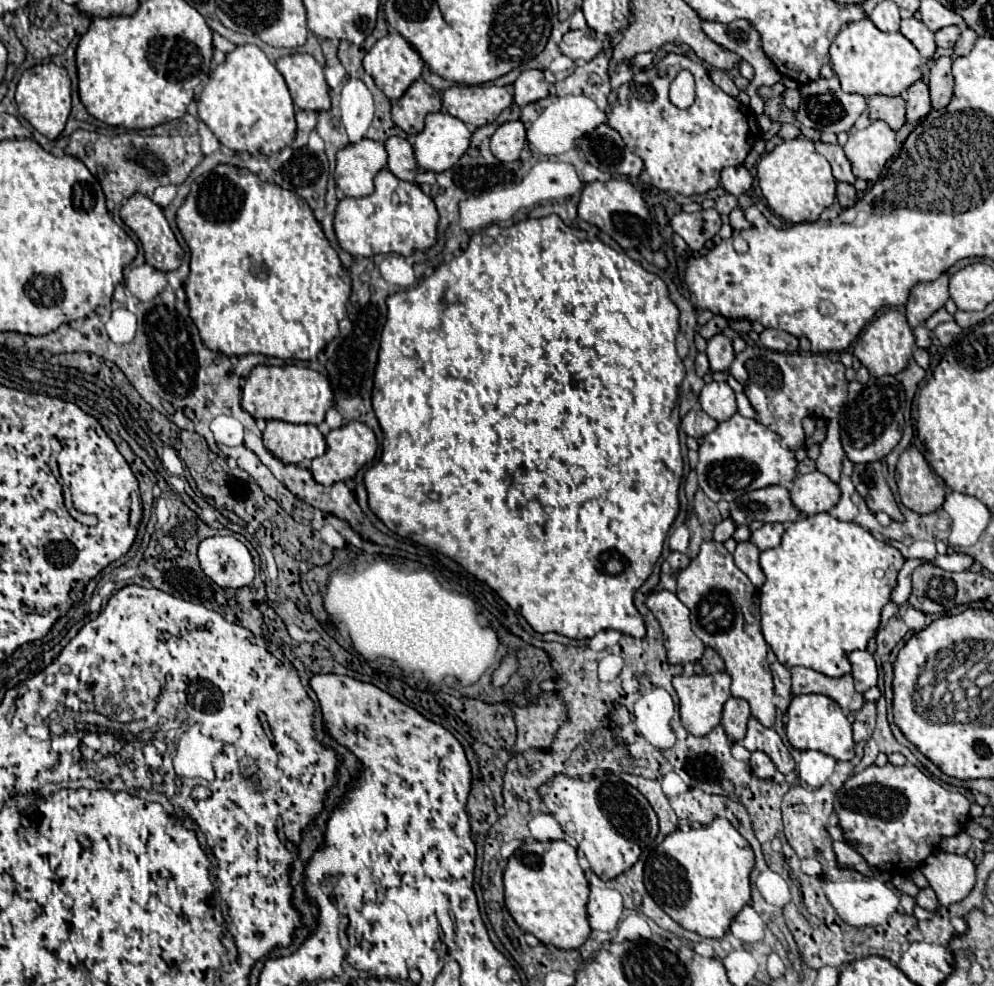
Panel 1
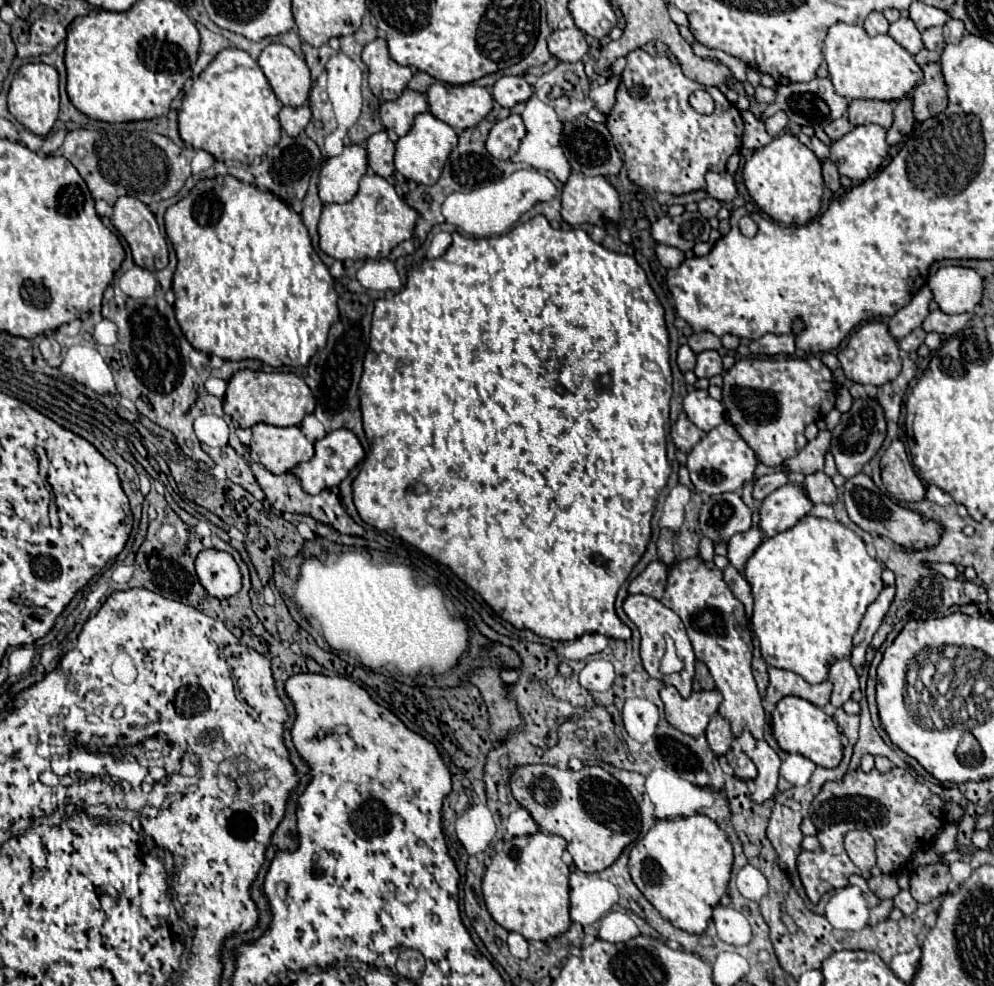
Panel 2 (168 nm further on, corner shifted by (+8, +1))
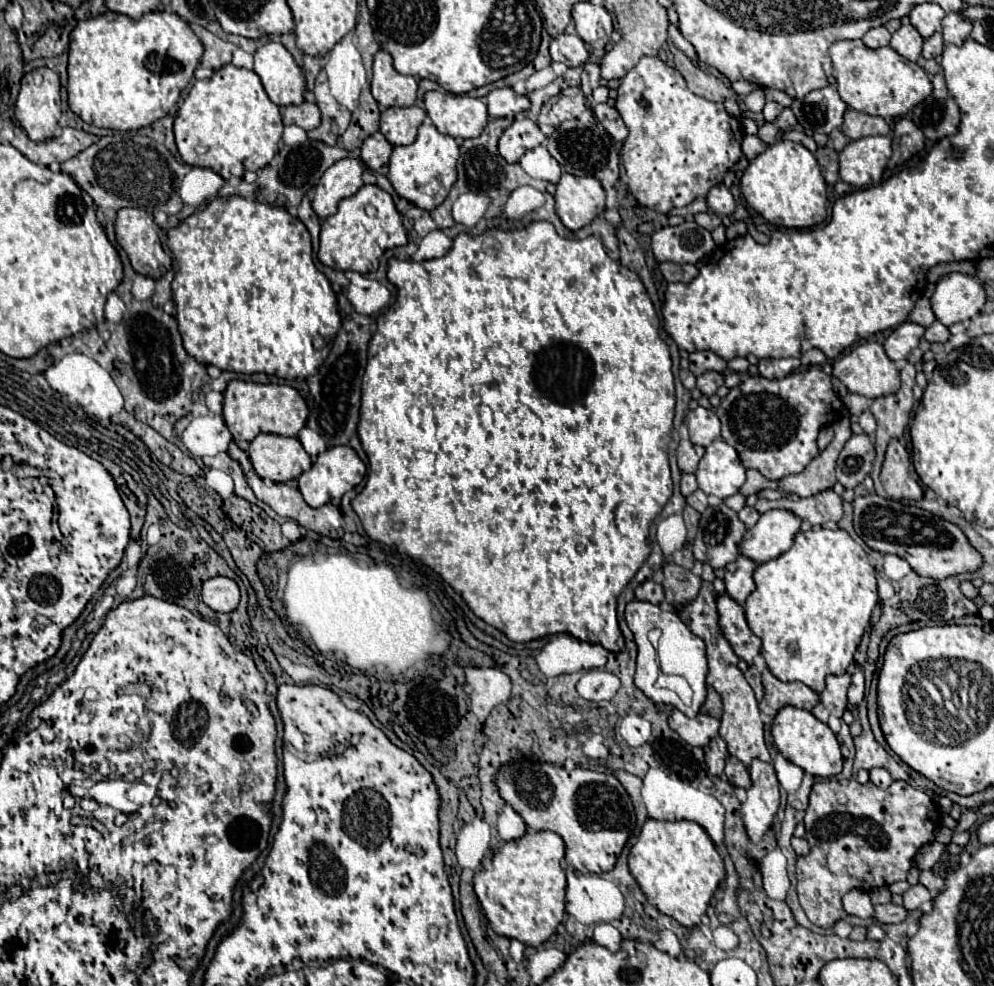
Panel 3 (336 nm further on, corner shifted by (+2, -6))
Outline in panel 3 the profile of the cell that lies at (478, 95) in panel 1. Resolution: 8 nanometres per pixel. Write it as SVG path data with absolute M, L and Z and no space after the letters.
M428 91L424 95L424 103L436 129L454 139L478 137L490 119L488 107L480 97Z

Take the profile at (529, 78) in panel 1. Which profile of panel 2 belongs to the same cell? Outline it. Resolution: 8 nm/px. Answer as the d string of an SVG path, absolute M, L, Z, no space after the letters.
M502 76L492 86L492 98L504 108L512 108L518 102L526 102L532 94L532 86L522 76Z

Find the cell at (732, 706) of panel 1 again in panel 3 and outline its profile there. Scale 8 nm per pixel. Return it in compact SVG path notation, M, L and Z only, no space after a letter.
M714 737L706 747L706 765L712 775L720 775L724 771L724 761L728 757L726 741L722 737Z

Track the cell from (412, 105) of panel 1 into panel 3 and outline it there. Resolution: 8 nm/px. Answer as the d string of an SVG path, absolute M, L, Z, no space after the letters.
M412 105L412 107L390 107L380 117L380 131L382 135L396 147L396 145L410 145L416 141L418 125L426 119L426 111Z

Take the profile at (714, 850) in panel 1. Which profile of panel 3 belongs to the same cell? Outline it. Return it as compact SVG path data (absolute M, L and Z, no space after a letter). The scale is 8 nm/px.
M648 819L642 827L638 841L632 845L632 851L628 855L628 865L630 865L630 873L636 877L640 889L644 891L648 903L654 905L658 911L662 911L664 915L674 917L684 927L698 927L702 923L702 917L706 915L716 889L726 877L724 859L716 849L714 841L698 823L692 821L670 823L670 821Z

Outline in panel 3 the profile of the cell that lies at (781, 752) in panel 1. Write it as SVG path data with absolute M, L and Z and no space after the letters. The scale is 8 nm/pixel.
M754 759L750 763L750 775L752 787L748 789L746 803L742 803L742 819L750 839L758 843L780 807L780 793L774 763Z

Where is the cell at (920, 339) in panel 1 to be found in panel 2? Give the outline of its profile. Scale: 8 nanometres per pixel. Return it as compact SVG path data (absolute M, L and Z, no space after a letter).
M916 328L916 330L912 330L906 338L902 338L902 340L898 342L898 346L900 346L900 350L904 350L904 352L912 352L912 350L918 350L918 346L924 342L924 338L926 338L926 332L924 332L922 328Z

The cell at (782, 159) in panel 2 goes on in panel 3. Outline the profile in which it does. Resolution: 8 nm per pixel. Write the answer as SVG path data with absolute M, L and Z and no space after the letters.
M780 139L752 159L740 179L740 191L748 205L776 227L806 229L826 219L826 183L816 157L800 143Z

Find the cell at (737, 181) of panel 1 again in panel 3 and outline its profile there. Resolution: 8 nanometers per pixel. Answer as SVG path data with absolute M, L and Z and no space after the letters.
M714 185L710 191L708 191L708 207L716 213L716 215L732 215L734 209L736 209L736 201L730 193L728 187L724 185Z

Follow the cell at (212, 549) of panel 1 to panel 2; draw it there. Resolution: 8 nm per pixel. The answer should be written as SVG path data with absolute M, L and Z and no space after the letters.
M204 550L196 558L196 574L214 598L230 598L242 588L242 574L234 558L220 550Z

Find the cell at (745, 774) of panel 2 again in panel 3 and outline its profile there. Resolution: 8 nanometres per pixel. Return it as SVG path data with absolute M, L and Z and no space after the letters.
M728 757L728 759L726 759L726 769L724 769L724 773L726 773L728 781L730 781L732 785L736 785L736 787L744 787L744 789L748 789L750 783L752 783L752 779L750 779L750 771L748 771L748 767L746 767L740 759Z

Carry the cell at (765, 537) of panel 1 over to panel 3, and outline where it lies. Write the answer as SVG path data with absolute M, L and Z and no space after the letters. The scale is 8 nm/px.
M740 555L736 561L726 565L726 575L724 575L726 593L738 599L738 603L744 603L746 597L754 591L754 579L752 579L754 569L756 561L748 559L746 555Z

